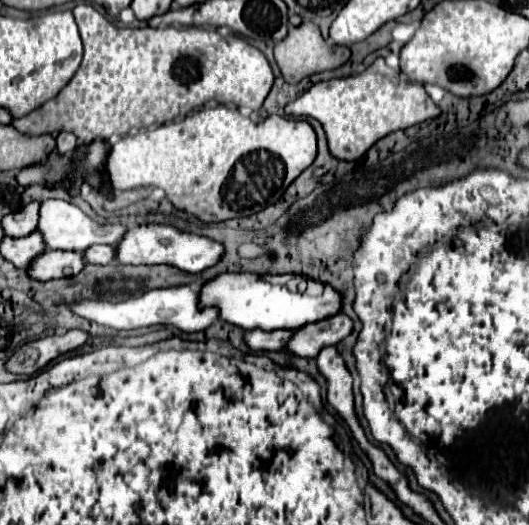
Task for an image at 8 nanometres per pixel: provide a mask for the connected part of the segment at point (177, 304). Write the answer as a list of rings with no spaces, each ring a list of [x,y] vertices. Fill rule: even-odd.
[[[188,285],[182,287],[170,287],[170,289],[154,289],[140,297],[130,297],[120,303],[108,303],[108,301],[82,301],[72,307],[72,311],[88,321],[94,321],[98,325],[106,325],[112,329],[140,329],[150,325],[174,325],[186,333],[196,333],[208,329],[218,319],[216,307],[204,307],[198,309],[198,291],[194,291]]]

